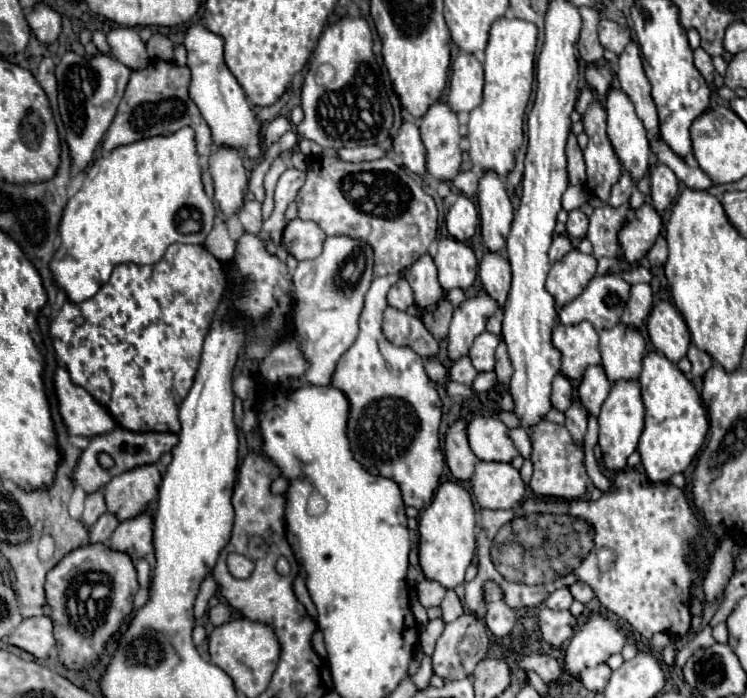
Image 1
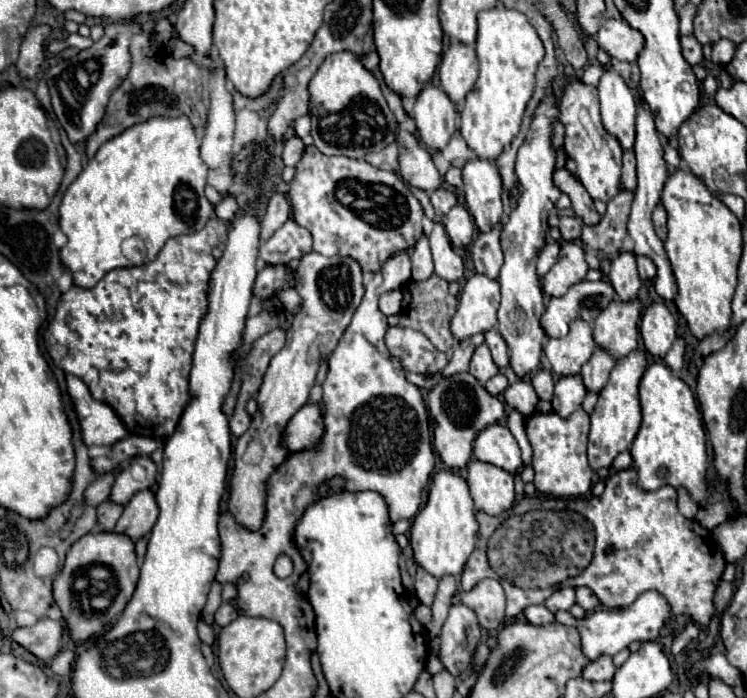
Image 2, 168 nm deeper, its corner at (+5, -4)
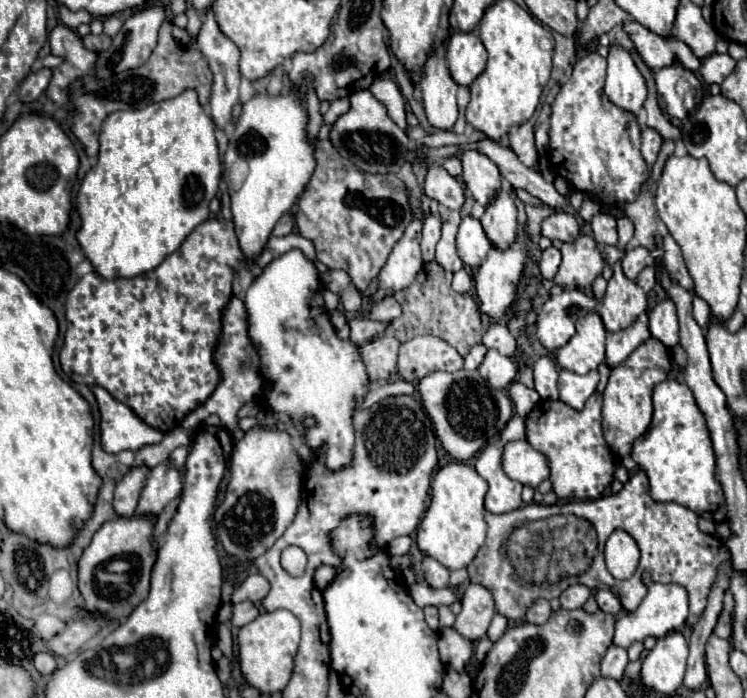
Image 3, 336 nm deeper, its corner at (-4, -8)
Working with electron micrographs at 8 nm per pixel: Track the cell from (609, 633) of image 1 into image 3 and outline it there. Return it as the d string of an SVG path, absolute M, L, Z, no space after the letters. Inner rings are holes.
M644 572L642 578L648 586L646 598L642 600L642 604L634 612L628 612L628 614L624 614L624 616L620 616L616 620L616 632L614 632L614 640L612 640L614 646L628 648L634 642L644 642L648 636L662 638L662 636L666 636L670 632L680 630L684 626L684 622L686 622L686 616L688 616L686 590L682 586L678 586L678 584L654 584L650 580L648 572Z

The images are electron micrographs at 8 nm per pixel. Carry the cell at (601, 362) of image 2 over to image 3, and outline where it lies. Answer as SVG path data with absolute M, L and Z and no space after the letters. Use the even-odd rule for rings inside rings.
M642 314L630 328L606 336L606 366L612 370L620 366L644 340L650 338L648 316Z

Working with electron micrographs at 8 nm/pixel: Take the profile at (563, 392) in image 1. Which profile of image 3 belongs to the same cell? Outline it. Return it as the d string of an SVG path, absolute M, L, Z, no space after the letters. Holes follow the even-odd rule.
M548 356L538 358L538 362L534 364L534 384L542 400L558 400L556 382L558 382L556 364Z

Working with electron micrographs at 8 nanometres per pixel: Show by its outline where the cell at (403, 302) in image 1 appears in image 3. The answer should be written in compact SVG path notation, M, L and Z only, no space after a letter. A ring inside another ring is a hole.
M392 296L376 304L370 304L370 308L372 308L372 314L370 314L372 320L396 320L402 316L402 306Z

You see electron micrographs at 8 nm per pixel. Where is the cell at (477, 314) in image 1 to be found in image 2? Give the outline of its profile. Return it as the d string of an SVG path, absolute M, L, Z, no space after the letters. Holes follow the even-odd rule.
M475 272L459 294L459 308L451 322L453 336L465 340L487 328L497 328L499 302L499 282Z

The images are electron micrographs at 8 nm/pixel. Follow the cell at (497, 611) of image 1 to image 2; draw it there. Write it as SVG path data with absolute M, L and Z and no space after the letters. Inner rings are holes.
M483 580L471 592L457 590L455 596L477 612L479 624L487 632L501 628L505 618L505 592L497 580Z

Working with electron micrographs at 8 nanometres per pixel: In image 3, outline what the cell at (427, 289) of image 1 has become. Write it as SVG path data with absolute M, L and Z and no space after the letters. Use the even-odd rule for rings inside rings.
M428 214L422 228L422 258L424 262L434 262L436 244L440 238L440 218L434 214Z

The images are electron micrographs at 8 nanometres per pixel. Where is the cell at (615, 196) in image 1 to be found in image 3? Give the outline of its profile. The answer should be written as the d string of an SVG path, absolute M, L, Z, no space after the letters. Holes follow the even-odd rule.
M646 128L646 130L642 132L642 148L640 148L640 152L642 152L642 158L646 160L648 168L654 166L656 156L658 156L658 152L660 152L660 146L662 146L662 138L658 136L658 132Z

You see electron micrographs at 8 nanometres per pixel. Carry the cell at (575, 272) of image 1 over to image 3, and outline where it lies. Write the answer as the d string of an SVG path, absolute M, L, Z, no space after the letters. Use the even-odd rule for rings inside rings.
M582 234L576 242L562 246L562 264L554 276L560 288L588 288L602 272L604 260L592 236Z

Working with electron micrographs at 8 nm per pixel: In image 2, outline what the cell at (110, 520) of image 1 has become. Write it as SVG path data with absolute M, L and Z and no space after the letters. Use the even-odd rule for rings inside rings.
M111 500L101 502L97 506L97 518L99 518L97 524L99 524L99 528L101 530L113 530L115 524L117 524L117 520L119 520L119 516L121 516L121 512L123 512L121 504L115 504Z

